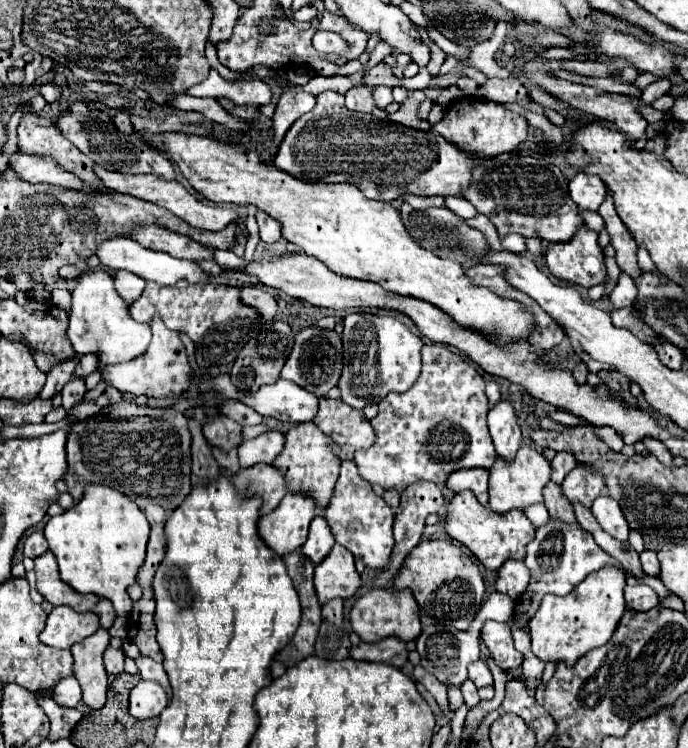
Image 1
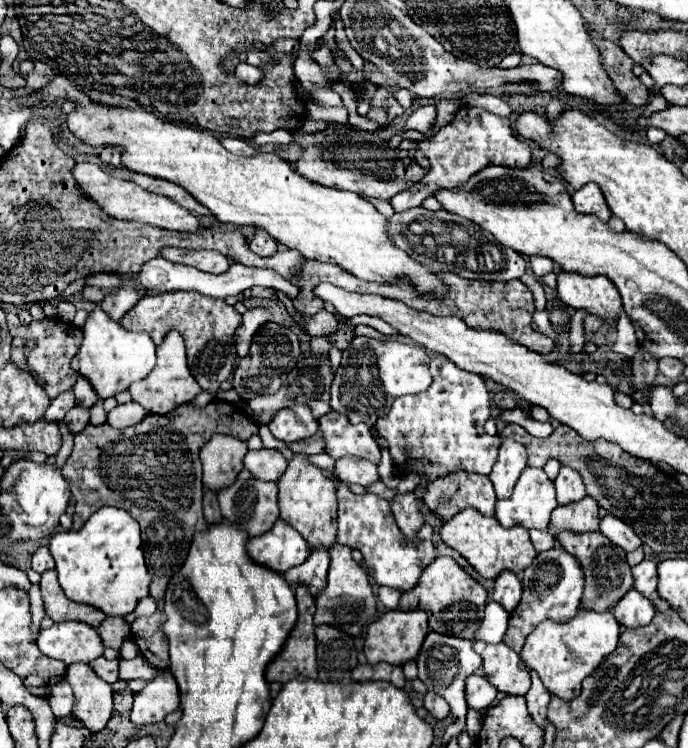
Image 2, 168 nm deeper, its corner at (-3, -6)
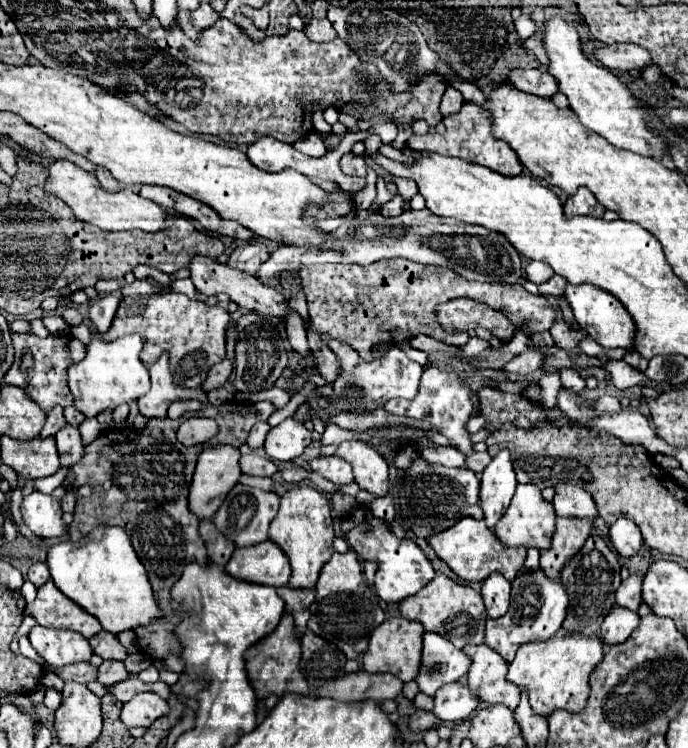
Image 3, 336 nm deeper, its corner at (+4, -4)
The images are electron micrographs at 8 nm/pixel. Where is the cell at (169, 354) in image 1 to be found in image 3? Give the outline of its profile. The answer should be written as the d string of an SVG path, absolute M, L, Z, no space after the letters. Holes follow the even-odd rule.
M163 352L161 358L155 364L151 364L149 372L151 372L151 390L137 400L139 412L147 418L165 418L167 408L177 400L199 400L199 402L207 400L207 394L201 388L183 388L173 382L167 352Z

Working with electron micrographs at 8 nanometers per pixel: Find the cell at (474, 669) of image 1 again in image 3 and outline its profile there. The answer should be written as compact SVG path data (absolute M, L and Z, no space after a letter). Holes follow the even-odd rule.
M461 682L445 684L435 694L433 712L443 722L457 722L471 716L471 712L479 706L479 698L469 690L469 686Z

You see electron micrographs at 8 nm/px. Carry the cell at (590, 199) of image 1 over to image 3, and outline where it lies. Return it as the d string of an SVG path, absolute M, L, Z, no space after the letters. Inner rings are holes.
M579 188L577 194L569 196L567 202L565 202L565 216L567 218L573 218L573 216L603 218L603 214L605 214L605 208L597 202L597 198L587 188Z

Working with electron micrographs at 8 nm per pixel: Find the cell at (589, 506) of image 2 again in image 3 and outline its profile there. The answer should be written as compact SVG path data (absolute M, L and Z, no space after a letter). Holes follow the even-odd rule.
M557 518L551 548L541 552L541 568L549 578L559 578L561 566L575 554L575 550L581 550L591 528L593 522L589 518Z

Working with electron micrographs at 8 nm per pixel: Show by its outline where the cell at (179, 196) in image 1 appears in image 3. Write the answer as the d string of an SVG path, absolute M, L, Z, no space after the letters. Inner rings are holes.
M55 160L49 166L49 182L45 186L45 192L55 194L57 198L61 198L79 220L85 220L101 230L143 230L143 232L161 232L165 228L167 222L167 212L163 206L159 206L157 202L151 202L127 188L119 190L119 192L107 192L103 190L103 186L99 184L99 180L87 172L81 170L79 166L75 166L69 160Z

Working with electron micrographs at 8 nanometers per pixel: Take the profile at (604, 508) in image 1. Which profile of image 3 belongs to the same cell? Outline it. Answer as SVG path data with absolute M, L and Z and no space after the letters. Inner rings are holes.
M617 518L617 522L611 524L609 540L611 540L611 546L617 550L617 554L623 558L637 554L643 542L641 532L637 530L637 524L629 518Z

